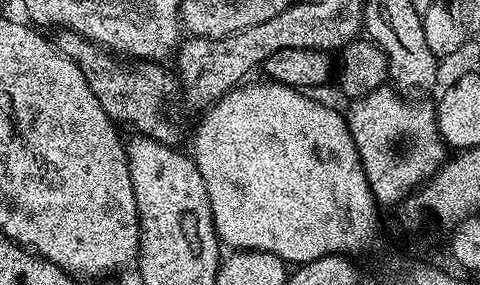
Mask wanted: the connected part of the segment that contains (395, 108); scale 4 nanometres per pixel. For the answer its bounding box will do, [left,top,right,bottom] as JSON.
[346,86,446,205]

